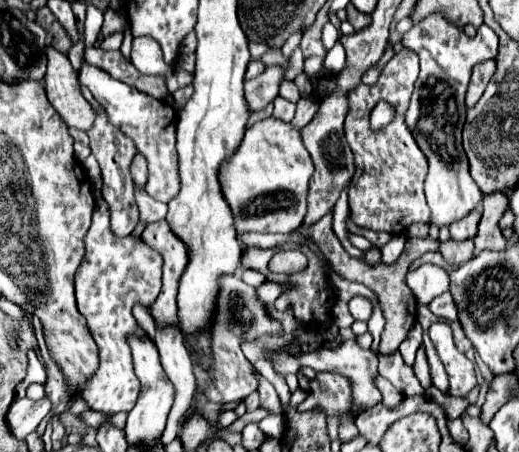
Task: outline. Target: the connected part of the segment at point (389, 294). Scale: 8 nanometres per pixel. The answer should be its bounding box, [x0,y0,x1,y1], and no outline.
[298,214,440,356]

